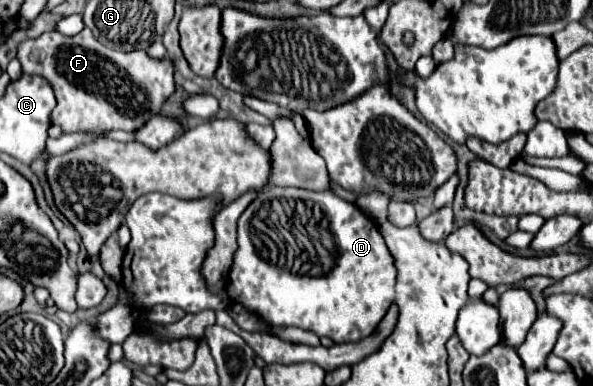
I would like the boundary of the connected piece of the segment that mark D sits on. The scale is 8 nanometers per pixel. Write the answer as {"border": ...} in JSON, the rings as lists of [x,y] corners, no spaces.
{"border":[[[268,187],[256,195],[256,199],[246,207],[238,221],[238,249],[234,251],[232,267],[228,273],[228,285],[226,293],[232,303],[240,303],[248,313],[260,317],[264,325],[274,325],[274,327],[298,327],[306,329],[312,333],[318,333],[318,337],[328,337],[334,343],[350,343],[350,341],[360,341],[374,333],[382,317],[386,315],[390,303],[394,303],[394,285],[396,285],[396,267],[390,251],[386,249],[384,237],[380,233],[380,227],[376,221],[368,221],[366,213],[358,209],[356,205],[340,199],[334,193],[328,191],[308,191],[308,189],[298,189],[298,187]]]}

